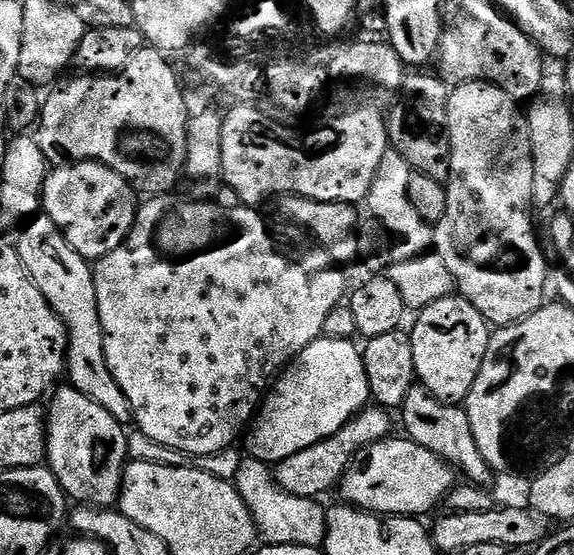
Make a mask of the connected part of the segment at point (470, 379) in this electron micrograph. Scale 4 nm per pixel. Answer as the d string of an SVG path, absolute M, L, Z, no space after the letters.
M451 295L444 299L436 299L427 309L421 310L414 321L414 329L409 330L412 339L412 359L414 360L414 376L417 384L426 389L438 401L447 403L465 402L472 391L472 383L476 383L476 375L480 375L480 367L484 363L484 355L488 351L488 343L492 332L491 326L461 295Z

